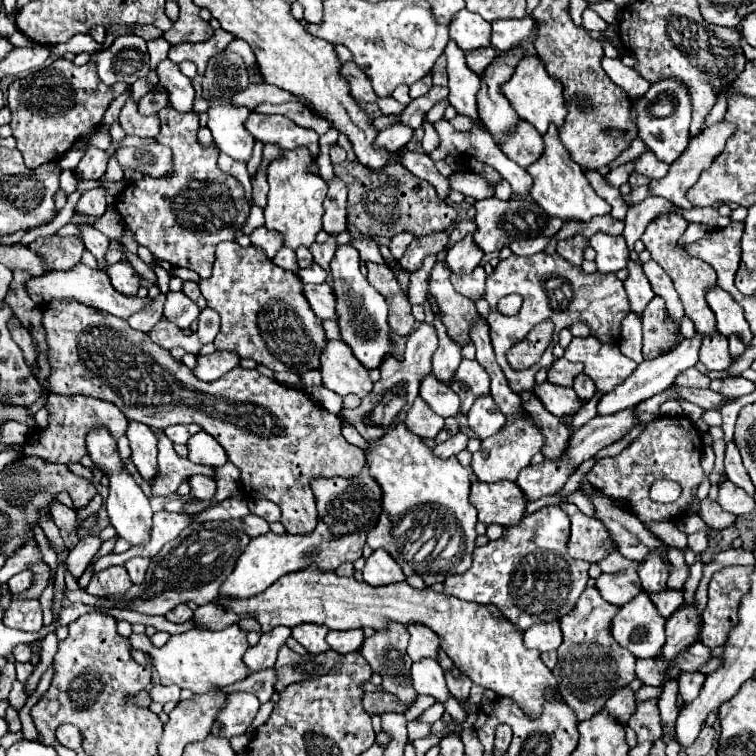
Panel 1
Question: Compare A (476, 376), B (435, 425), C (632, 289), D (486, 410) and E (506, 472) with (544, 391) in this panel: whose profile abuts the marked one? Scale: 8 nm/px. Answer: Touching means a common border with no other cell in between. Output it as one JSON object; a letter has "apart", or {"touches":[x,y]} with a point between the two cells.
{"A":"apart","B":"apart","C":"apart","D":"apart","E":"apart"}

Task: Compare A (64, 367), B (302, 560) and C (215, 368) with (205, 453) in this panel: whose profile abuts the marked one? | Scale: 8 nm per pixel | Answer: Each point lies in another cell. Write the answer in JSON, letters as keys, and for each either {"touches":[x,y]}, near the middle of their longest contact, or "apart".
{"A":{"touches":[216,441]},"B":"apart","C":"apart"}

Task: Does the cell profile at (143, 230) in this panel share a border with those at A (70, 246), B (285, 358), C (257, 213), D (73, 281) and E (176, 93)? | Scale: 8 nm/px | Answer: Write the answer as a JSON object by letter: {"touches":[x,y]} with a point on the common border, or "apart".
{"A":"apart","B":{"touches":[214,257]},"C":{"touches":[246,219]},"D":"apart","E":{"touches":[178,110]}}

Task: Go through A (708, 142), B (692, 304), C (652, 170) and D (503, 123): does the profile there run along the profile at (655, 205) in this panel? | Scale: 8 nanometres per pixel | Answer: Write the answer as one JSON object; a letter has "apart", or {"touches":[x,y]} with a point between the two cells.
{"A":{"touches":[665,199]},"B":{"touches":[652,220]},"C":"apart","D":"apart"}

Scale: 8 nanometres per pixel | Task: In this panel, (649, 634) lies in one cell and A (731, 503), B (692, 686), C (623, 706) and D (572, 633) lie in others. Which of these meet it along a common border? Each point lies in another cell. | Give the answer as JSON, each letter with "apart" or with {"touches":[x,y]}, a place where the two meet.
{"A":"apart","B":"apart","C":"apart","D":{"touches":[614,638]}}

